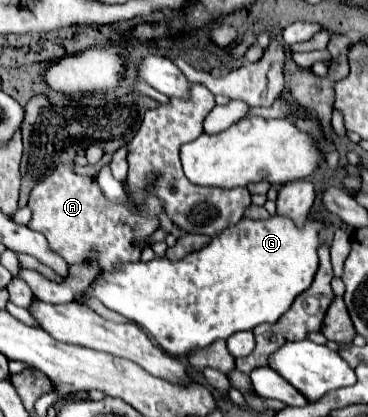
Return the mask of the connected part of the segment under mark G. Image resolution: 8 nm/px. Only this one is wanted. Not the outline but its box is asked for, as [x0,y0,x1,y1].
[86,216,322,358]

